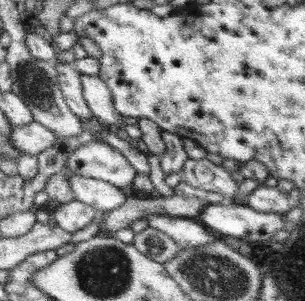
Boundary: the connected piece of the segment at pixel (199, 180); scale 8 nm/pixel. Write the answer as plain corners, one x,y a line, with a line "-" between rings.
207,156
204,159
189,159
182,175
191,186
218,192
225,196
227,202
234,202
239,192
240,184
233,179
231,171
226,170
223,165
215,164

